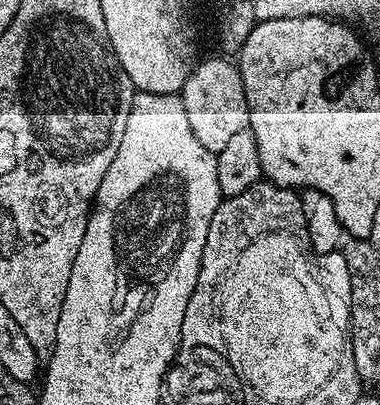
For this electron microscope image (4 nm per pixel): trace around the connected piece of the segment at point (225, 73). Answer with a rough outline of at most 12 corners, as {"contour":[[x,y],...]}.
{"contour":[[199,60],[180,96],[216,155],[250,124],[233,60]]}

